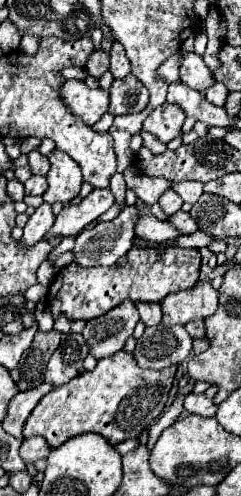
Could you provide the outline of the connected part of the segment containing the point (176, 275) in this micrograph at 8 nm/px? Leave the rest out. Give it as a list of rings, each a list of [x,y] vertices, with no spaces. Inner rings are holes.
[[[130,248],[128,252],[128,262],[118,268],[118,266],[98,266],[98,268],[84,268],[76,262],[68,264],[66,268],[62,268],[56,274],[56,280],[50,286],[48,292],[48,306],[54,314],[54,318],[58,316],[58,312],[64,312],[70,320],[90,320],[96,316],[102,316],[106,312],[110,312],[114,306],[118,306],[120,302],[124,302],[126,298],[134,300],[134,302],[160,302],[168,292],[180,292],[180,290],[190,290],[196,282],[198,282],[198,272],[200,272],[200,252],[190,248],[190,250],[182,250],[182,248],[164,248],[162,252],[158,252],[156,248]]]

